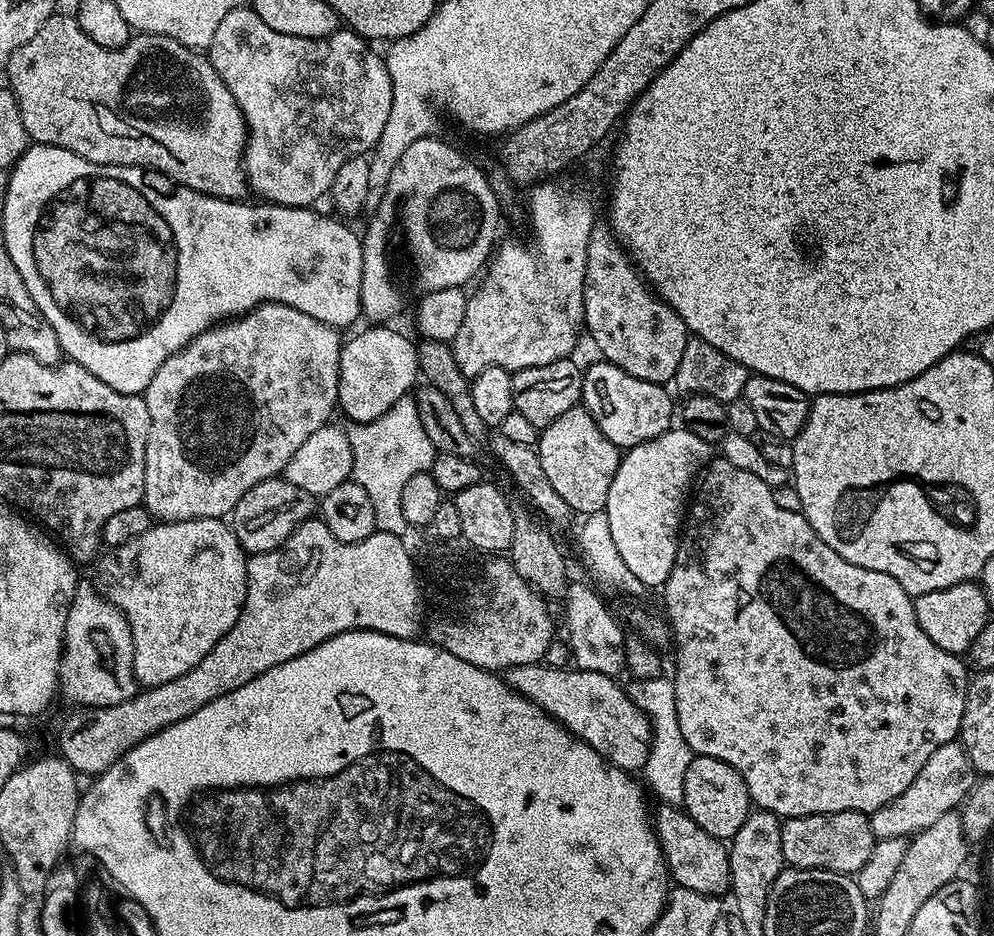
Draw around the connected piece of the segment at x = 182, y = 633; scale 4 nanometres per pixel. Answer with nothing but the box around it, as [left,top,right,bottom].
[98,519,248,688]

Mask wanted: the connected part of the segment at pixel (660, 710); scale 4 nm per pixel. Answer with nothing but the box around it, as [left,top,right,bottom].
[626,675,694,807]

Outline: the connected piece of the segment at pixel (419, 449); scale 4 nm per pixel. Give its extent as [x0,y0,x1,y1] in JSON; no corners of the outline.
[347,394,438,537]

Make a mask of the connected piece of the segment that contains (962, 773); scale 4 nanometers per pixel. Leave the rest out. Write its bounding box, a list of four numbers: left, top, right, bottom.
[870,742,978,840]

